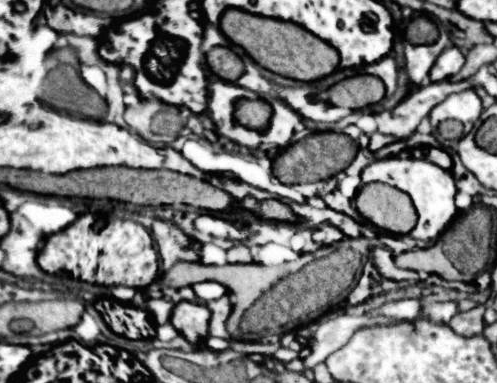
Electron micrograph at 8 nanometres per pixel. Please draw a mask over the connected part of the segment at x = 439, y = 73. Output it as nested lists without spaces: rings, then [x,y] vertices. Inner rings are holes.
[[[448,47],[442,51],[442,55],[436,59],[434,67],[430,69],[430,81],[446,81],[452,75],[456,75],[464,65],[464,53],[458,47]]]

